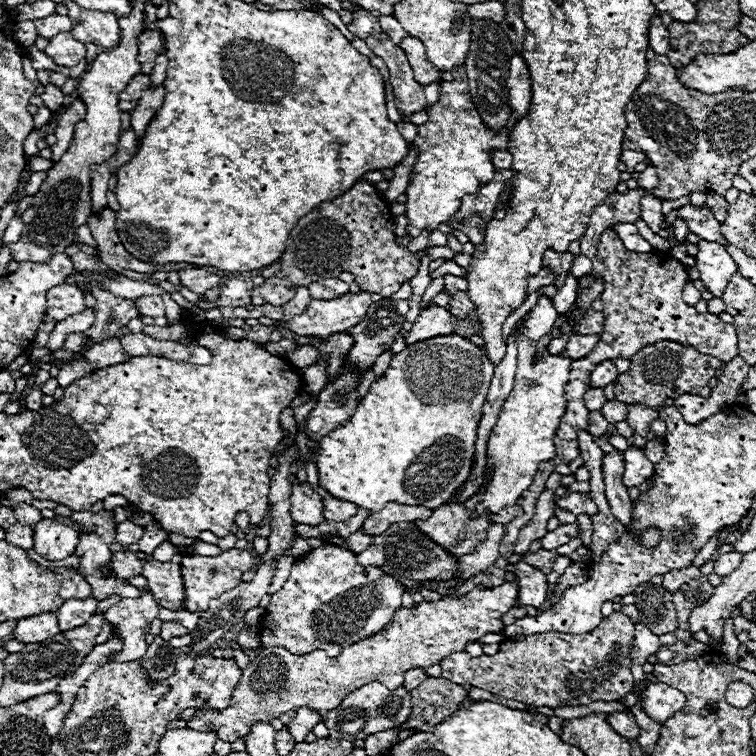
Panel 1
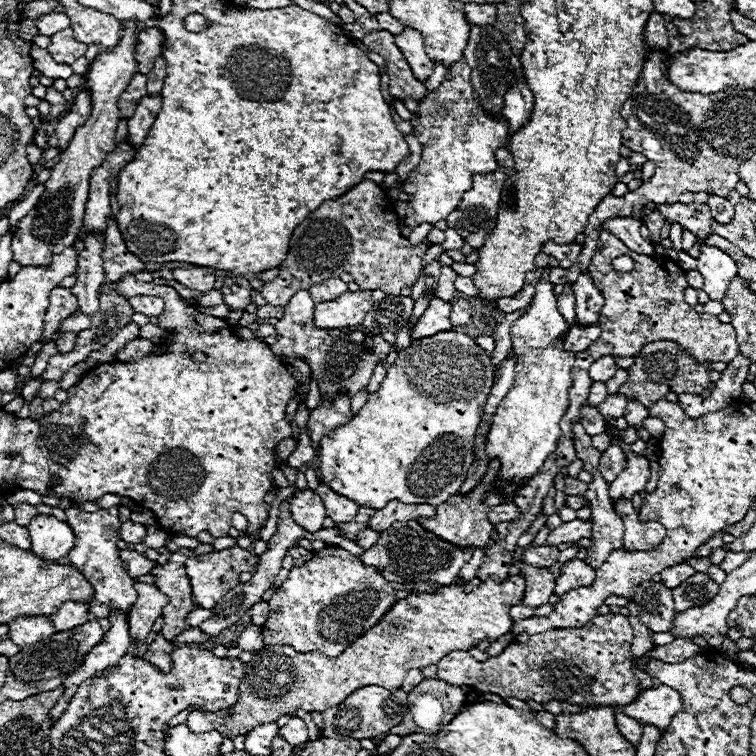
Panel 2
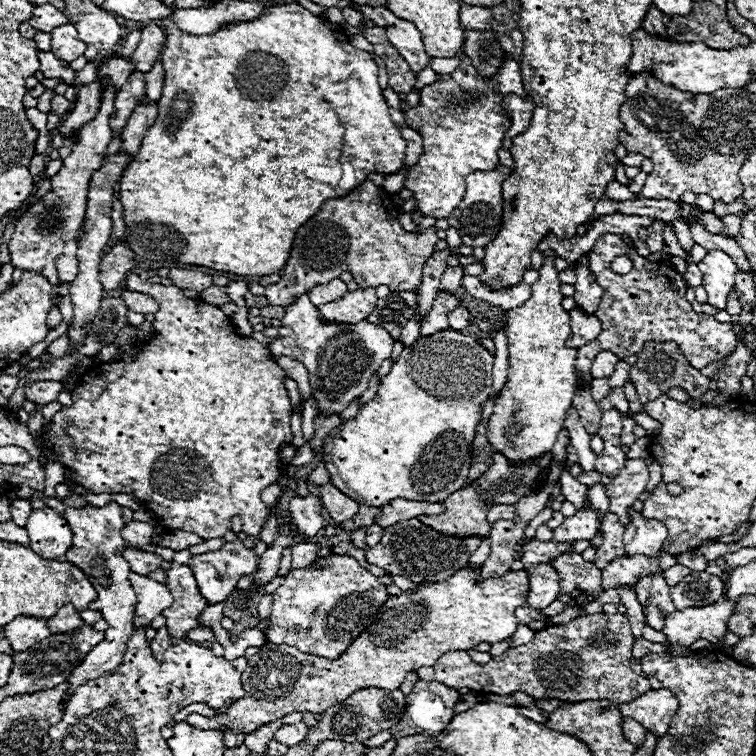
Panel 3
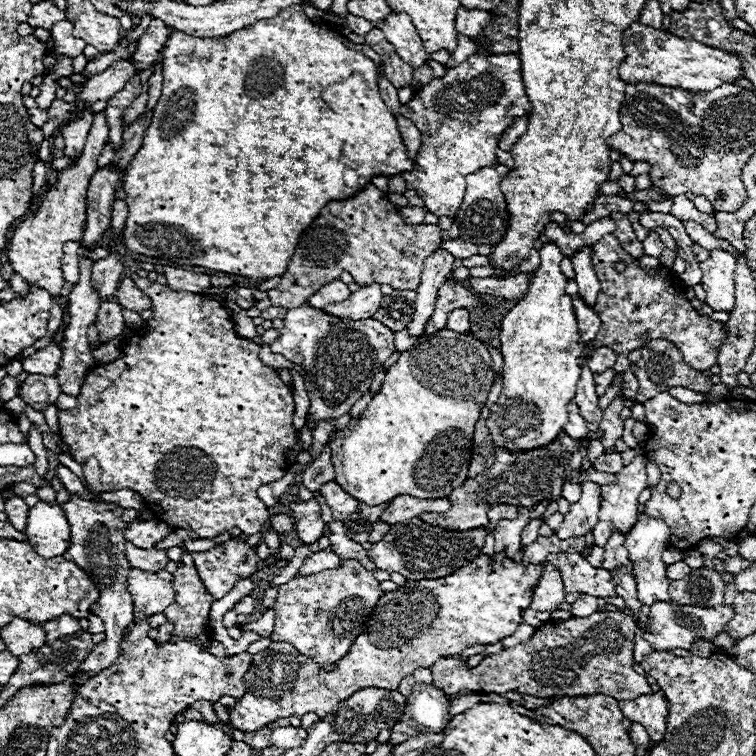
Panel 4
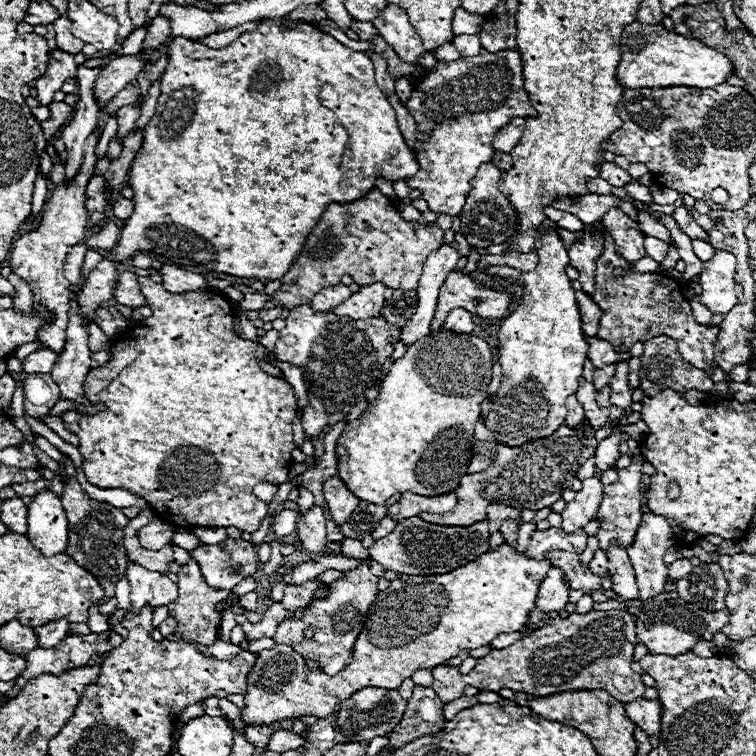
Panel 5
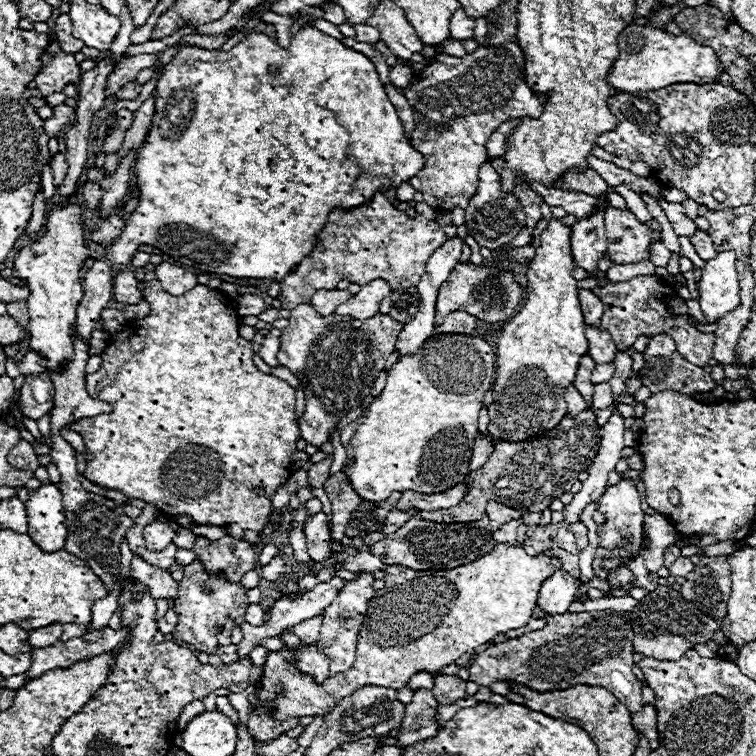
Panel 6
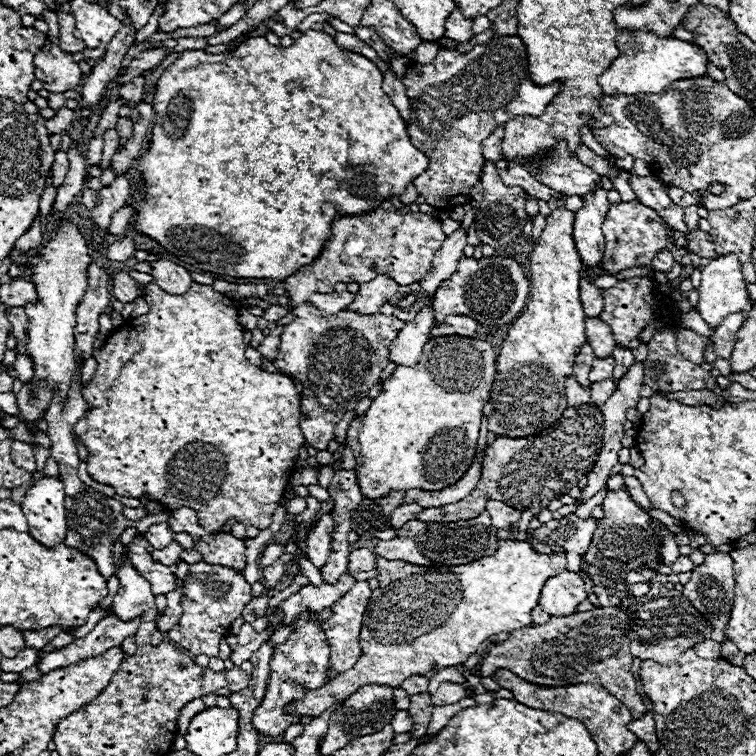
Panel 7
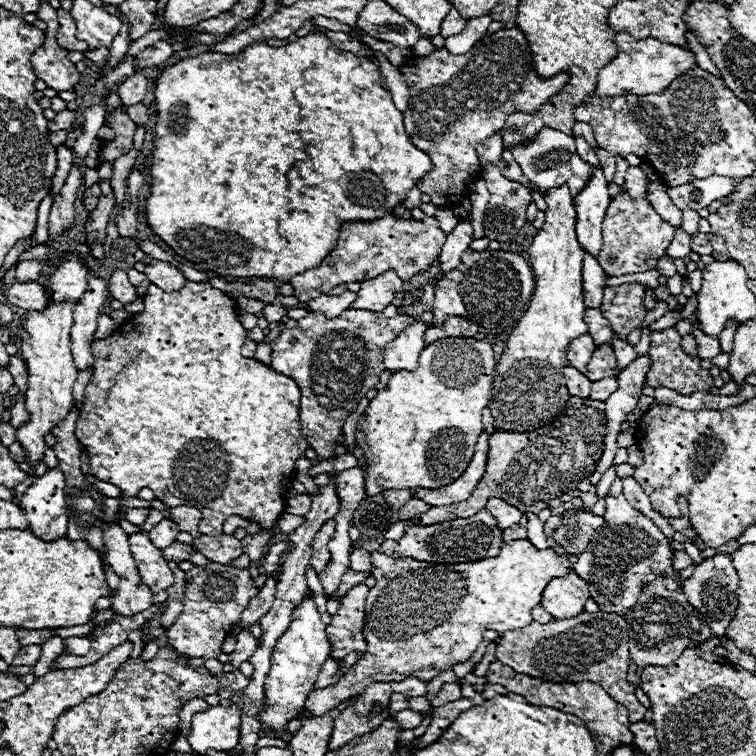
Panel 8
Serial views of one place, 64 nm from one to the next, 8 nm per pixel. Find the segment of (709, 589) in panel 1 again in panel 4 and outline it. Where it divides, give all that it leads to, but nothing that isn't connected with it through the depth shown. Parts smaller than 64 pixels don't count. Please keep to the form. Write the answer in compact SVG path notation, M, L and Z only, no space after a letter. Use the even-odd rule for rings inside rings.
M694 568L684 580L672 580L670 596L680 604L718 608L724 604L726 584L714 568Z

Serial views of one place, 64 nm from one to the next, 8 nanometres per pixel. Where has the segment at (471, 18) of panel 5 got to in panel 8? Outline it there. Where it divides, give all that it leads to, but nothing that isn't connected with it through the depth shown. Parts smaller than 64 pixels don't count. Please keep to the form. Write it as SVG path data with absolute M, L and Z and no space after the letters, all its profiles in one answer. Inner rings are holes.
M452 8L452 10L448 12L448 16L444 18L444 22L442 22L440 34L446 38L446 36L452 36L452 34L458 34L464 26L466 26L466 20L458 14L456 8Z

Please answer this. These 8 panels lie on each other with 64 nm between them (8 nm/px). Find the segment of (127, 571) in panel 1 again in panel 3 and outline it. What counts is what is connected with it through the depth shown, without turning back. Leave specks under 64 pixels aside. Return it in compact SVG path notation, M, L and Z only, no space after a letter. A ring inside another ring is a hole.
M132 546L124 550L124 558L130 562L132 572L140 572L140 574L150 574L162 566L162 556L154 552L142 552Z

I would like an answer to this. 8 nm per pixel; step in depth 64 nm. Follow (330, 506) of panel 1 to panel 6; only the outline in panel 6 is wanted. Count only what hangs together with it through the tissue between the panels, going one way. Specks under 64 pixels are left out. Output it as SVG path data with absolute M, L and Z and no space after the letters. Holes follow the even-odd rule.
M338 472L332 474L326 484L324 490L328 492L328 498L332 502L332 558L330 558L330 566L334 570L342 570L342 538L346 536L346 528L348 528L348 520L350 520L350 512L356 510L356 506L362 502L362 498L356 494L356 490L352 488L346 472Z

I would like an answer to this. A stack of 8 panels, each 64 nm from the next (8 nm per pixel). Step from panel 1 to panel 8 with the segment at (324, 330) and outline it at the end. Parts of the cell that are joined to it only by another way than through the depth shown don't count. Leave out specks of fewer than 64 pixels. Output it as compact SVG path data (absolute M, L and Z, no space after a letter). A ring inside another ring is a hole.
M388 270L372 280L364 280L358 290L358 300L352 304L352 308L382 312L388 304L392 304L392 298L396 292L400 292L402 284L404 282L394 270Z

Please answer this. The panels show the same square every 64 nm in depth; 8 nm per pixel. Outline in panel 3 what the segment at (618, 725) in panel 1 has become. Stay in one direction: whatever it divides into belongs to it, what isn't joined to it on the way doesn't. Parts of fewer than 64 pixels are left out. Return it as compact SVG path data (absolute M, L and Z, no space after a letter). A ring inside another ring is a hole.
M624 718L624 736L628 736L628 740L630 740L634 746L642 746L644 740L646 740L646 730L644 730L644 726L638 724L636 720Z

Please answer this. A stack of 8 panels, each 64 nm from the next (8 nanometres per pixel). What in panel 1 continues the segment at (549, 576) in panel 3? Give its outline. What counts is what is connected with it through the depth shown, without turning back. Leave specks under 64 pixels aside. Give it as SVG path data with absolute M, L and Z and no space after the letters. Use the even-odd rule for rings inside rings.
M516 562L512 568L516 578L520 580L520 604L540 608L548 598L546 574L526 562Z

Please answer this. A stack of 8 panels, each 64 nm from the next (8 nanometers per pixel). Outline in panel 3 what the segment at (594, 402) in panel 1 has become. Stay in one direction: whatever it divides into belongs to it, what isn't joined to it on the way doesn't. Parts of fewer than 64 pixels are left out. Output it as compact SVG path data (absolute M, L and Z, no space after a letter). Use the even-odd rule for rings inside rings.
M608 376L604 378L592 378L592 398L596 402L600 402L602 398L606 398L610 386L608 386Z

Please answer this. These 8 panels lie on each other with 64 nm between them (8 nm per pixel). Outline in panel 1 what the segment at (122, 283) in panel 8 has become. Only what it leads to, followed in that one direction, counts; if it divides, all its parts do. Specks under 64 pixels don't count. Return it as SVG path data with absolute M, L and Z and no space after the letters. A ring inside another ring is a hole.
M142 296L136 298L134 304L142 316L164 316L164 300L160 296Z

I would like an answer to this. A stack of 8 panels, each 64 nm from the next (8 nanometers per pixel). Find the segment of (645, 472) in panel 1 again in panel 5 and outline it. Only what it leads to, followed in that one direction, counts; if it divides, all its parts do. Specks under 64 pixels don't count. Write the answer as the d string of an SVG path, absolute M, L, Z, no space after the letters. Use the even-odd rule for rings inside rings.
M634 456L632 464L628 468L618 470L618 480L604 488L604 496L602 496L602 502L598 506L598 518L602 520L602 526L596 532L599 548L602 548L604 552L608 552L608 546L612 540L616 540L616 544L620 548L630 548L634 544L636 530L642 522L642 512L640 512L640 506L642 506L640 504L640 482L642 482L640 468L642 468L642 462L644 462L644 458Z

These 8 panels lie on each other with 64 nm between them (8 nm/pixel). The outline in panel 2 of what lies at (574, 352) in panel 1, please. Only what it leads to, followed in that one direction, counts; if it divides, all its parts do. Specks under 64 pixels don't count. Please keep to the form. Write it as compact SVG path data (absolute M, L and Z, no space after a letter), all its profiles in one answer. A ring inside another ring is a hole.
M576 322L570 326L568 336L564 340L564 348L570 352L582 352L584 348L588 348L598 336L602 334L598 324L592 326L578 326Z

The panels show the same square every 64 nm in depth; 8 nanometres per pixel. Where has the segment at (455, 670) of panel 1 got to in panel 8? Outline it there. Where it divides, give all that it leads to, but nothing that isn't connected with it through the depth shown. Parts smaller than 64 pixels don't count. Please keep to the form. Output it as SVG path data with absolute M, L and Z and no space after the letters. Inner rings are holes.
M588 614L566 618L566 620L550 620L548 624L532 622L528 628L520 628L520 632L504 632L496 660L512 666L516 672L544 678L550 682L596 682L600 684L618 704L626 706L630 712L630 722L644 720L646 708L636 700L634 688L626 682L628 676L628 630L622 616L616 614ZM444 684L440 688L440 692L436 694L436 698L432 700L432 706L440 706L440 704L446 704L446 702L453 702L461 697L460 686L458 684Z

